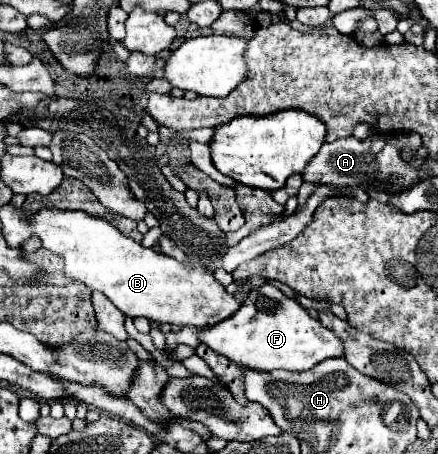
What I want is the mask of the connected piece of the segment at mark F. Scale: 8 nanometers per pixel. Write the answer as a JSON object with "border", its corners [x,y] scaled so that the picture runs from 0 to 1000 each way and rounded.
{"border":[[[616,623],[571,637],[553,676],[530,698],[461,729],[457,751],[525,795],[594,817],[703,817],[740,791],[785,786],[781,747],[726,703],[708,698],[676,659],[662,659]]]}

